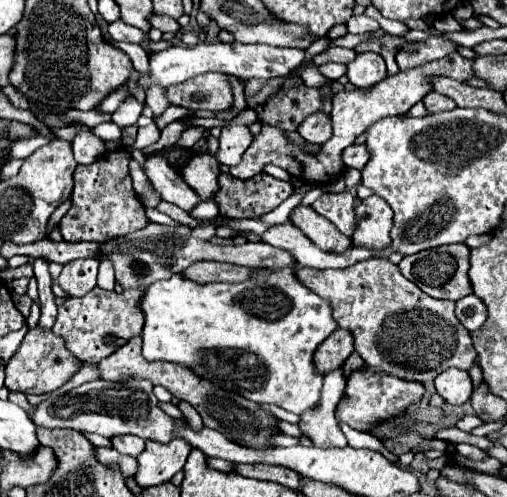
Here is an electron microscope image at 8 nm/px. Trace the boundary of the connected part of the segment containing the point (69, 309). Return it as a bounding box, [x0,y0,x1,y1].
[53,287,143,363]

